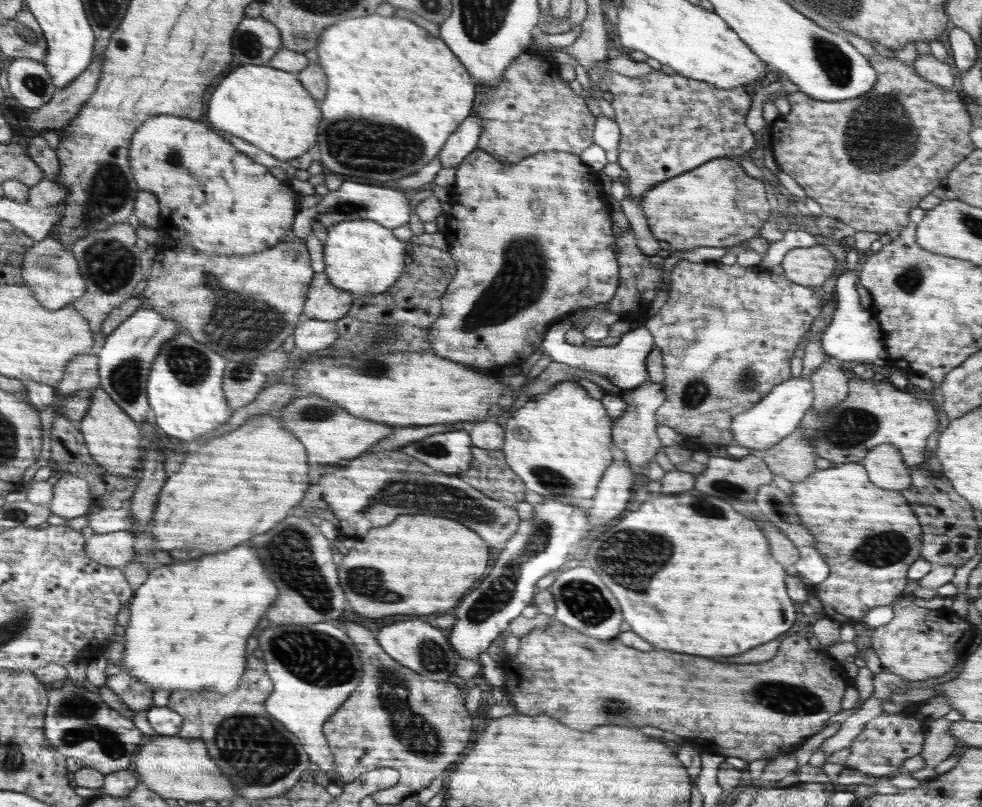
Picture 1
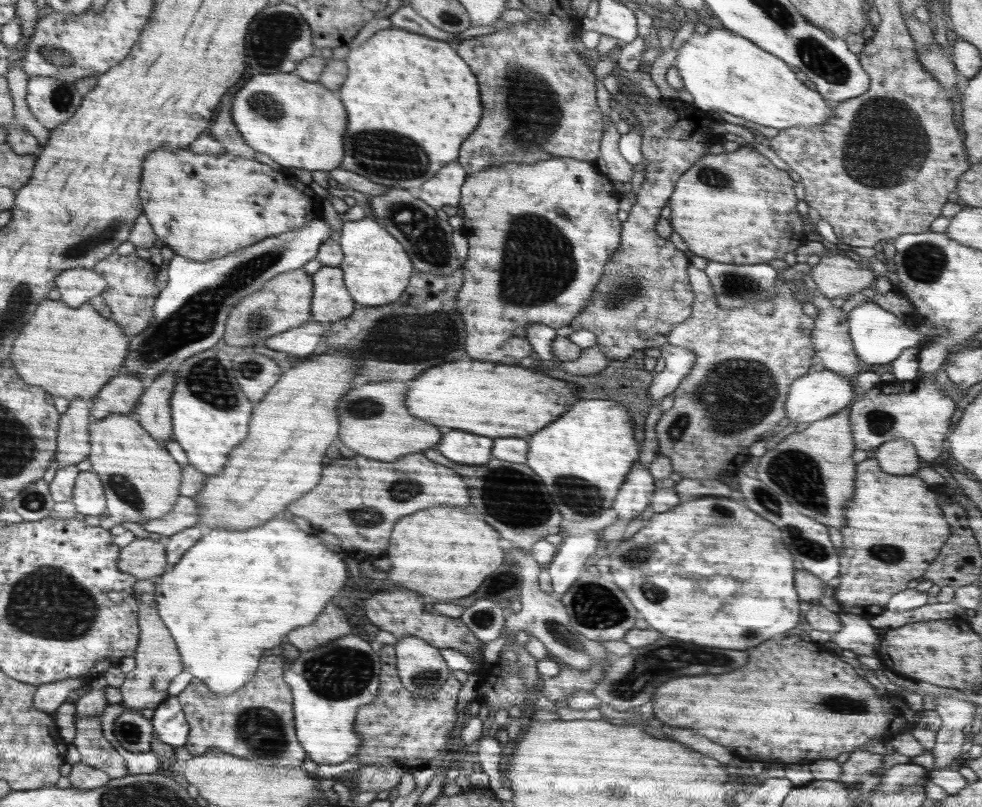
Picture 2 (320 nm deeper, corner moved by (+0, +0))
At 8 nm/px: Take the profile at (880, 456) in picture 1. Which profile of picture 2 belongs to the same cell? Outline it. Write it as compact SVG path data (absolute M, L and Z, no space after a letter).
M904 439L884 442L871 455L885 473L898 476L914 475L923 465L915 446Z

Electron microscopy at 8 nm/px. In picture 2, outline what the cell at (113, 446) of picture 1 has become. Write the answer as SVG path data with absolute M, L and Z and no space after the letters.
M111 414L106 418L102 418L100 421L92 421L88 428L91 436L91 453L88 455L88 460L90 460L92 464L92 471L98 474L99 479L104 487L104 493L106 498L106 507L107 512L110 514L110 518L108 520L102 519L102 524L100 526L108 530L108 528L112 528L112 526L116 526L116 524L121 524L122 522L146 522L148 520L152 520L154 518L162 518L166 516L166 514L170 513L172 509L175 508L176 502L179 501L179 491L180 491L180 481L182 480L182 467L176 462L176 459L171 456L170 451L166 446L162 446L158 444L154 438L148 435L148 432L140 426L138 421L132 420L128 415L123 414Z

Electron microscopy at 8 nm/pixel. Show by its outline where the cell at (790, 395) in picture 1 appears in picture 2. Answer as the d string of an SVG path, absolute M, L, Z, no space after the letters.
M824 369L822 372L810 370L790 385L790 394L785 402L786 417L790 418L790 423L797 424L816 423L822 418L828 418L843 408L851 406L856 400L855 392L852 390L853 384L853 379L842 377L830 370Z

